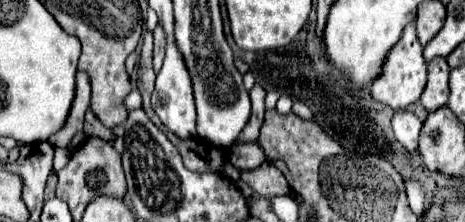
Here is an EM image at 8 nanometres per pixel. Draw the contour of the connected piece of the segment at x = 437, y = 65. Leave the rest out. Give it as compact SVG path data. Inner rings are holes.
M435 58L429 62L429 80L421 94L421 104L425 110L433 112L447 104L449 98L449 64L445 58Z

